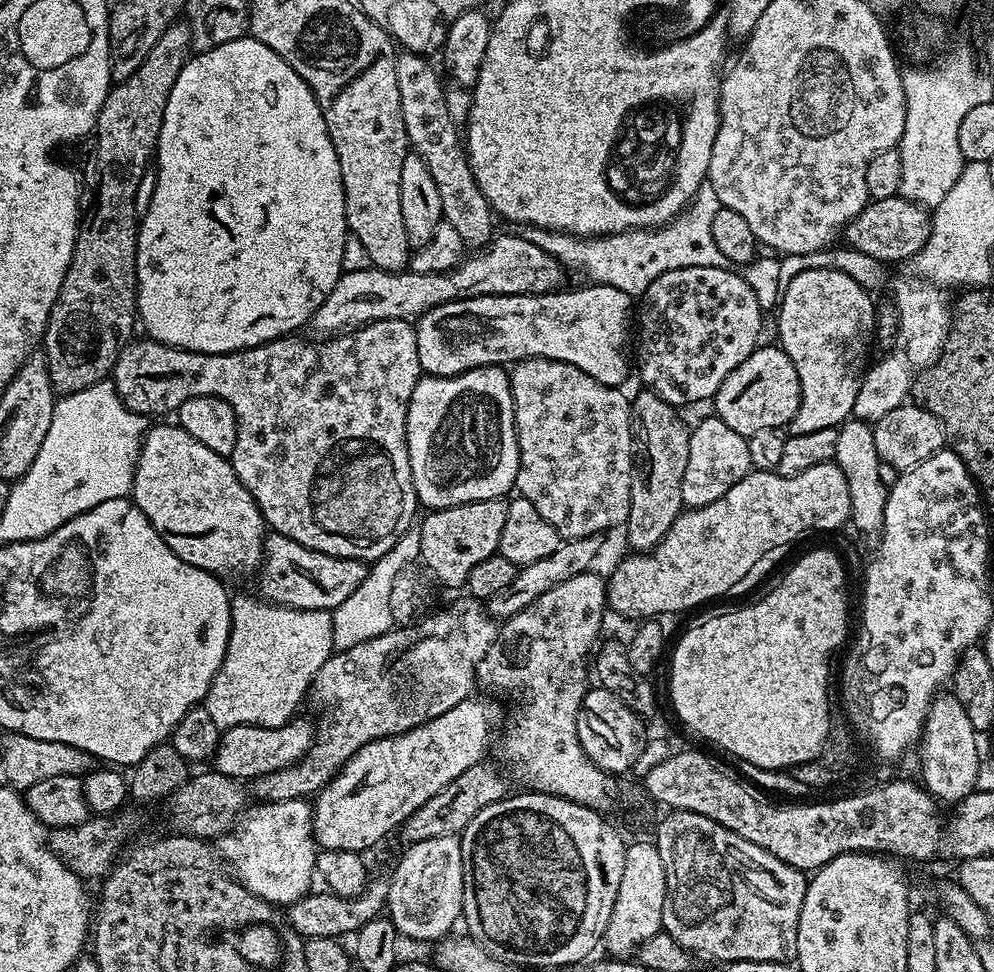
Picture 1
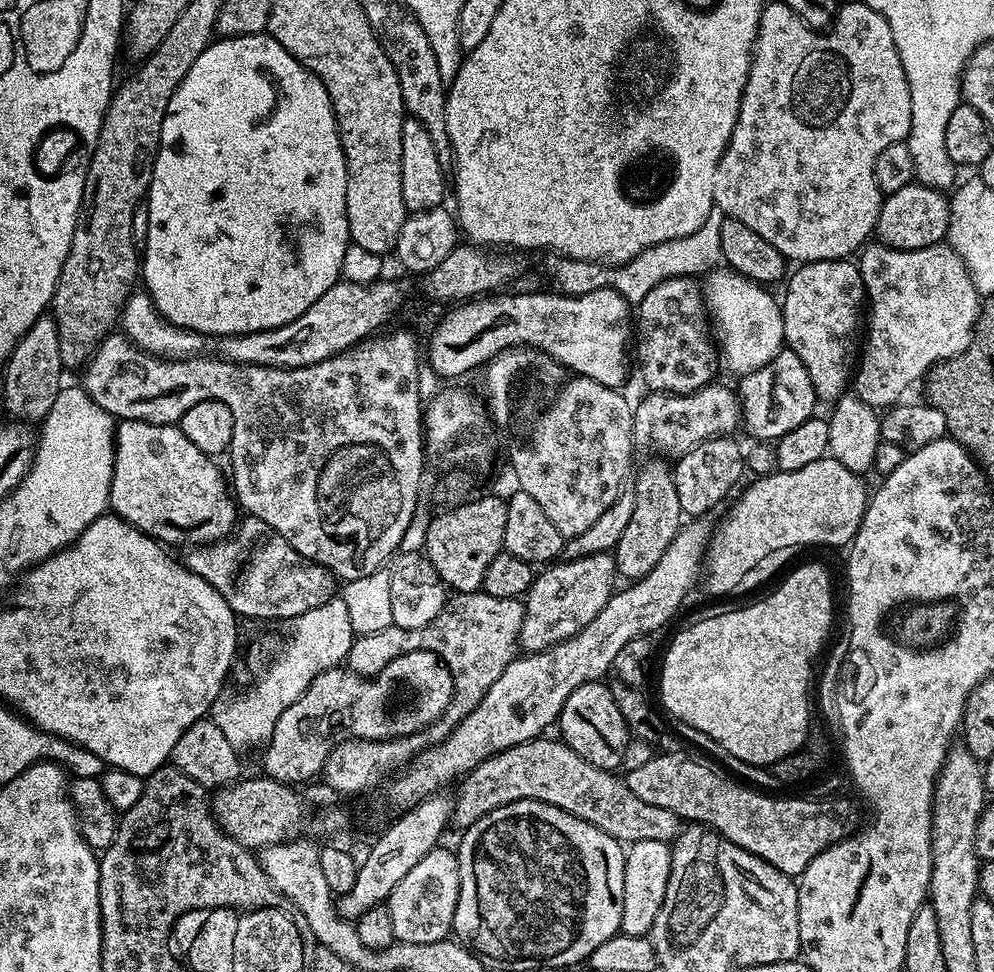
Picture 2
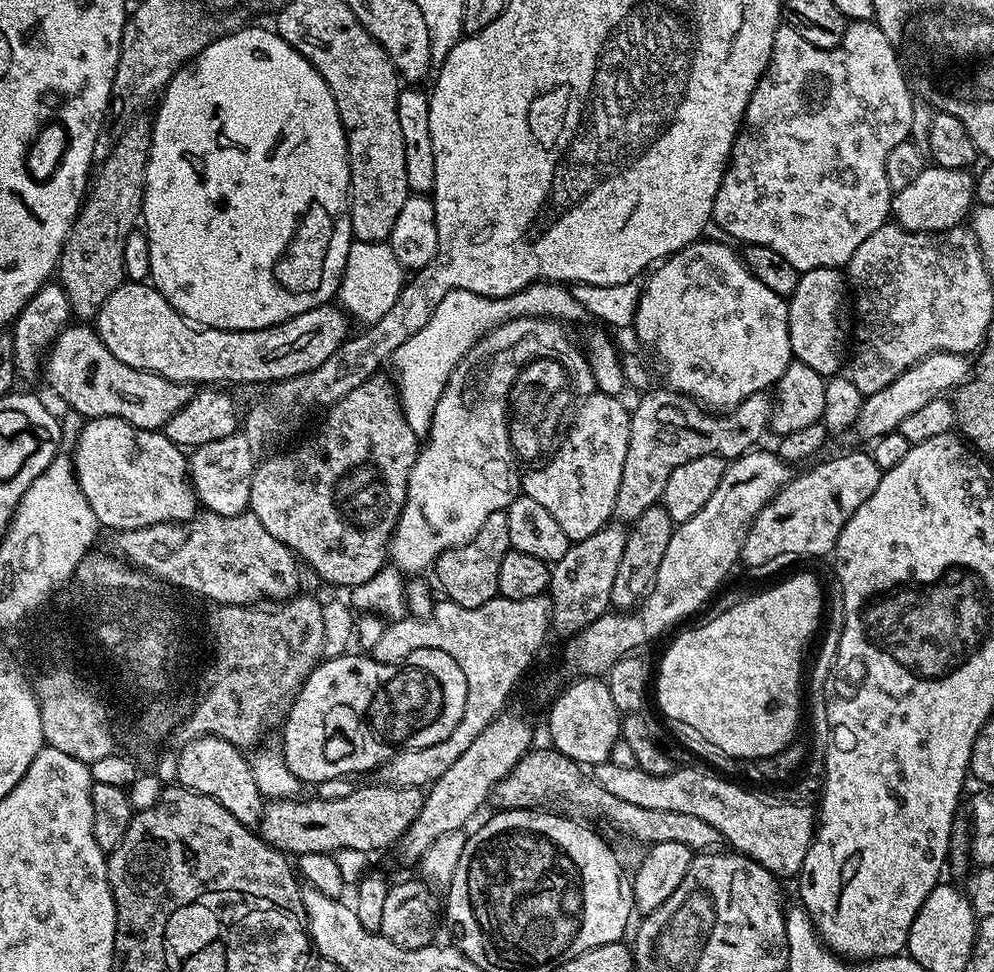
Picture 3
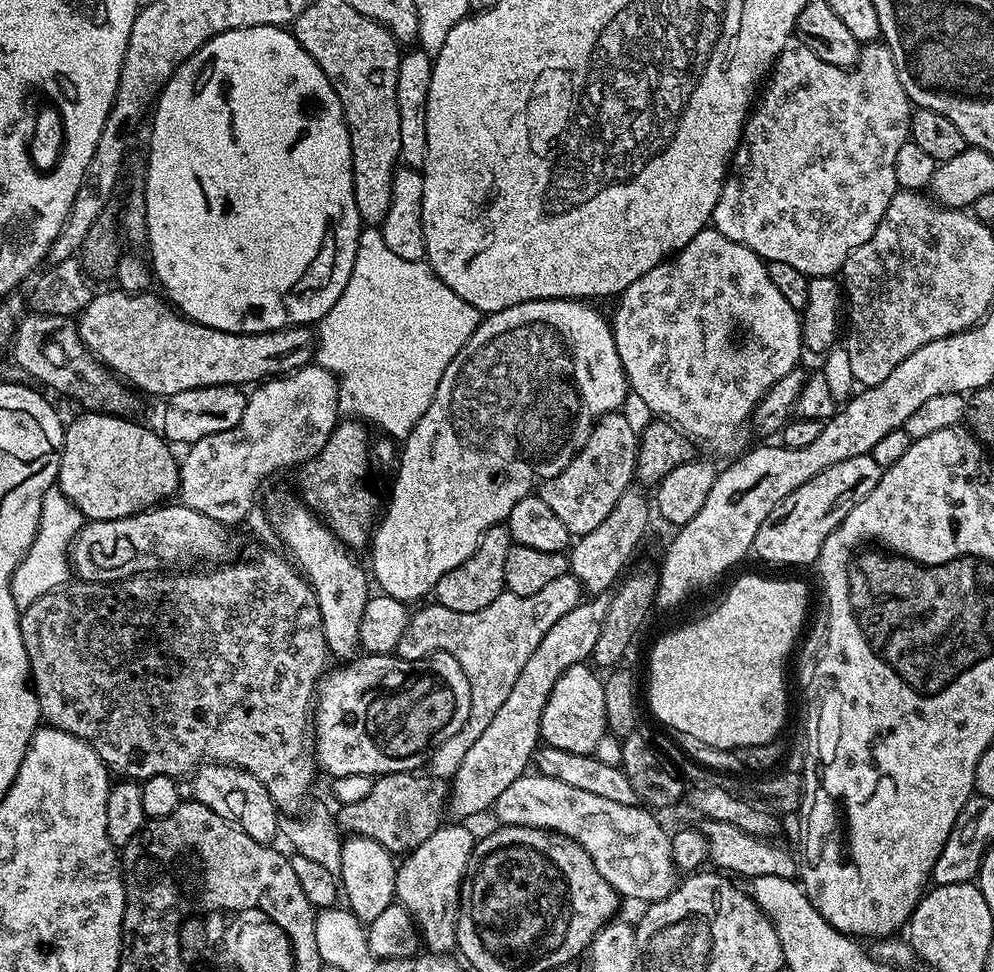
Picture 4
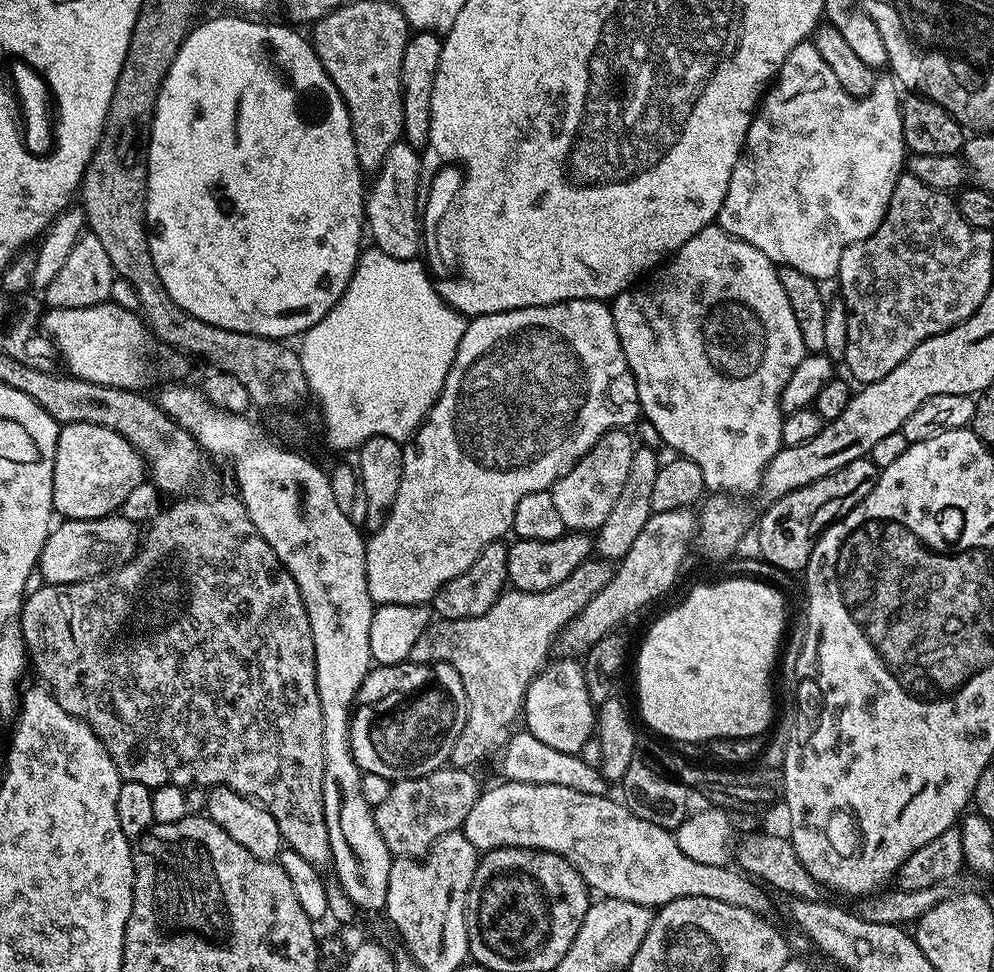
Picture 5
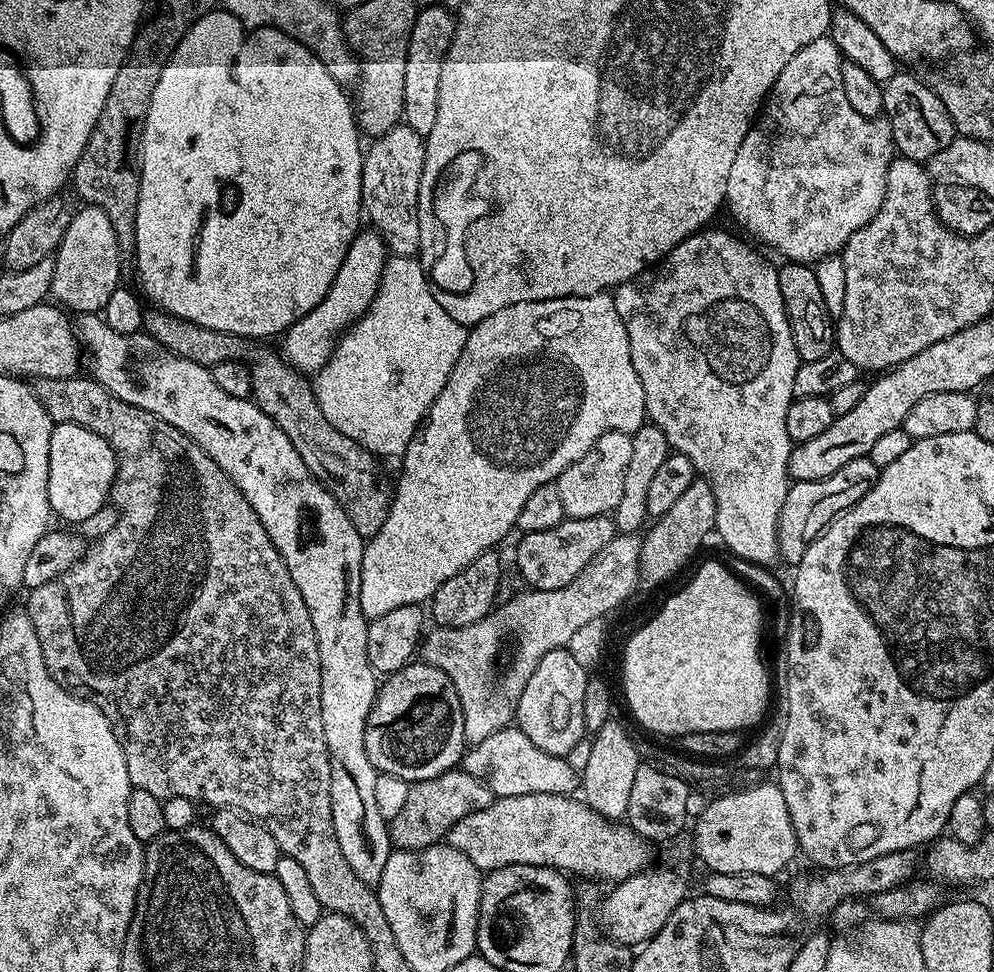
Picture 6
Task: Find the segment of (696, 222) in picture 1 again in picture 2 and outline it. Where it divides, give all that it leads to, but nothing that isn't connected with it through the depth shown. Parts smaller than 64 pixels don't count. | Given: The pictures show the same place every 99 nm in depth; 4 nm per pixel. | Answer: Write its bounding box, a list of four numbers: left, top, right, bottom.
[548,207,725,305]

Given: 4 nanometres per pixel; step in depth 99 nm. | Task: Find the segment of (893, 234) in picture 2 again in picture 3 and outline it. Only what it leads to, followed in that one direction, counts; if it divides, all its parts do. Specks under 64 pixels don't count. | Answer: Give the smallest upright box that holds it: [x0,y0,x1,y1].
[891,166,976,232]

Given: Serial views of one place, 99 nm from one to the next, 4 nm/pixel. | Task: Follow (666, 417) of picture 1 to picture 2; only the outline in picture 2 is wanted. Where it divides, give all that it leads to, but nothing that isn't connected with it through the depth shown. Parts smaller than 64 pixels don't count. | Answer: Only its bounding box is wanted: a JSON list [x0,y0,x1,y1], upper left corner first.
[614,462,682,581]

